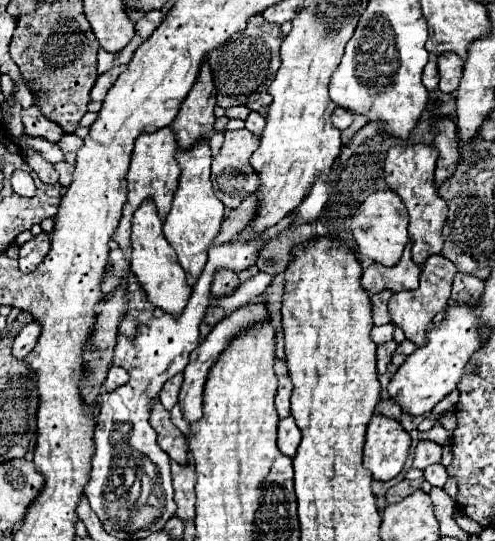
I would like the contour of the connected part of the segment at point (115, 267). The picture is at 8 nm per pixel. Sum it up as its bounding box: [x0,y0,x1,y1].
[100,248,134,294]

